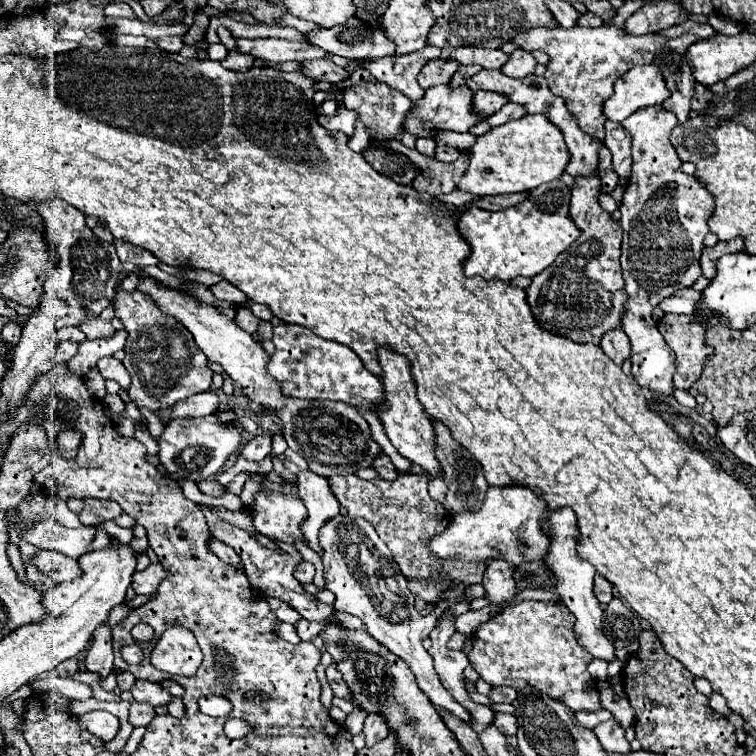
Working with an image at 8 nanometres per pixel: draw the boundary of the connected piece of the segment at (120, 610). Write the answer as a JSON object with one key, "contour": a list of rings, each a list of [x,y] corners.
{"contour":[[[122,603],[122,605],[116,607],[116,609],[112,609],[112,615],[108,617],[108,625],[114,627],[114,625],[120,623],[120,621],[122,621],[122,619],[132,611],[132,609],[134,609],[134,607],[132,607],[132,605],[126,605],[126,603]]]}

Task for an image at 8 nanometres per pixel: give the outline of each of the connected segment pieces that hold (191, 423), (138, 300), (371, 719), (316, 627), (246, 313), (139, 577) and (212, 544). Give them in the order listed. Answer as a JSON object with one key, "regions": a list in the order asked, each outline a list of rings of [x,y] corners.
{"regions":[[[[206,415],[198,419],[172,419],[164,425],[162,435],[158,437],[158,459],[168,473],[178,477],[188,477],[192,481],[202,481],[216,475],[230,453],[238,449],[242,441],[242,431],[238,427],[226,427],[216,419],[216,415]]],[[[118,291],[114,297],[116,317],[120,317],[124,329],[128,331],[126,341],[126,357],[124,367],[132,377],[130,397],[138,407],[148,407],[152,413],[160,409],[168,409],[174,403],[202,393],[212,385],[212,371],[206,367],[204,353],[196,347],[196,341],[188,331],[170,315],[160,313],[160,309],[152,303],[148,295]]],[[[368,715],[366,717],[366,723],[364,723],[364,737],[366,737],[366,747],[372,747],[376,745],[378,741],[386,739],[388,737],[388,725],[386,725],[386,719],[382,715]]],[[[300,619],[300,621],[296,623],[296,633],[298,633],[298,637],[300,637],[302,641],[312,641],[314,637],[320,635],[322,627],[324,627],[324,623],[308,623],[306,619]]],[[[238,305],[238,307],[236,307],[236,317],[234,317],[234,321],[236,321],[238,327],[242,327],[242,329],[244,329],[246,333],[250,333],[250,335],[256,333],[258,323],[260,323],[260,319],[254,317],[254,313],[250,311],[248,305]]],[[[158,563],[158,565],[150,565],[144,571],[136,571],[132,575],[132,589],[136,591],[136,595],[152,595],[156,591],[156,587],[160,585],[160,581],[164,579],[166,569]]],[[[210,537],[208,547],[210,547],[212,553],[216,553],[216,555],[218,555],[222,561],[226,561],[228,565],[232,565],[232,567],[242,567],[242,561],[240,561],[238,553],[236,553],[232,547],[228,547],[226,543],[220,543],[220,541],[216,541],[214,537]]]]}

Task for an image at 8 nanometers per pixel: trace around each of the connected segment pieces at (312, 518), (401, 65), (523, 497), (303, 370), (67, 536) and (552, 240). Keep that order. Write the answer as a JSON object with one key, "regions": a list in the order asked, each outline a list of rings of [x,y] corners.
{"regions":[[[[312,471],[298,473],[298,495],[308,509],[308,519],[304,519],[300,527],[304,543],[322,557],[322,547],[318,541],[320,527],[338,515],[338,501],[330,491],[328,481]]],[[[426,45],[418,53],[394,55],[394,57],[388,57],[388,59],[378,59],[378,61],[346,59],[337,55],[329,55],[327,59],[338,63],[340,67],[344,67],[346,63],[356,61],[364,69],[368,69],[378,81],[384,81],[390,87],[402,91],[410,101],[418,101],[424,95],[424,89],[418,85],[416,75],[420,73],[420,69],[428,61],[432,61],[436,57],[440,57],[440,49],[436,49],[432,45]]],[[[522,485],[490,487],[482,509],[452,517],[452,521],[442,531],[442,535],[434,535],[434,539],[430,539],[428,549],[438,559],[460,559],[460,561],[478,561],[478,563],[486,563],[490,559],[504,559],[512,565],[520,565],[528,561],[544,563],[548,571],[548,579],[544,581],[544,587],[554,589],[558,581],[546,563],[550,541],[542,533],[542,525],[540,525],[542,515],[544,515],[544,501],[534,491]]],[[[293,324],[276,325],[272,343],[276,345],[276,351],[268,361],[268,375],[280,383],[284,395],[342,401],[362,411],[376,411],[384,405],[382,381],[366,371],[360,357],[342,343],[324,343],[324,339],[312,331]]],[[[50,515],[40,523],[32,523],[32,527],[24,531],[24,541],[32,543],[38,549],[56,549],[72,559],[78,559],[88,551],[94,533],[96,531],[92,527],[84,527],[84,525],[78,529],[64,527]]],[[[562,179],[544,183],[532,189],[528,195],[530,197],[524,203],[508,207],[500,213],[484,211],[478,207],[470,207],[462,213],[458,229],[472,247],[472,253],[464,263],[464,271],[468,277],[480,275],[486,281],[512,281],[520,275],[534,277],[548,265],[552,265],[554,259],[580,237],[580,229],[574,225],[568,213],[570,187],[566,187]]]]}

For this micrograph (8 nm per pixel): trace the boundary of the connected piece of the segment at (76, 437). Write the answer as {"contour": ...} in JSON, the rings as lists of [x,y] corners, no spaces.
{"contour":[[[68,429],[58,435],[58,449],[64,457],[76,457],[78,445],[80,445],[80,431]]]}

